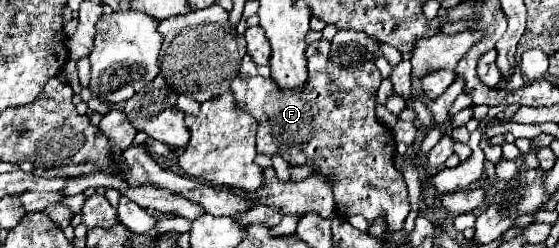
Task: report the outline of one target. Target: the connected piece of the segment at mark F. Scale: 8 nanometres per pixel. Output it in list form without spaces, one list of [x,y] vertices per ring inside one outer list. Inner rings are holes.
[[[328,40],[312,42],[306,48],[306,62],[308,62],[308,90],[300,90],[300,94],[284,94],[282,90],[276,90],[276,84],[272,78],[262,78],[256,70],[254,60],[246,54],[242,58],[240,74],[232,82],[230,90],[236,102],[236,108],[240,112],[250,114],[258,122],[258,134],[256,134],[256,146],[262,154],[280,154],[288,164],[304,164],[306,160],[314,160],[318,166],[318,172],[324,176],[332,176],[334,180],[334,200],[336,200],[336,212],[338,216],[354,216],[362,214],[368,222],[378,218],[380,214],[386,216],[388,230],[402,230],[404,218],[410,212],[408,202],[408,190],[402,174],[394,168],[394,156],[396,156],[396,142],[392,138],[390,128],[382,126],[374,116],[374,102],[368,100],[368,90],[376,90],[382,82],[382,74],[374,66],[374,62],[362,62],[360,66],[332,66],[328,62]]]

